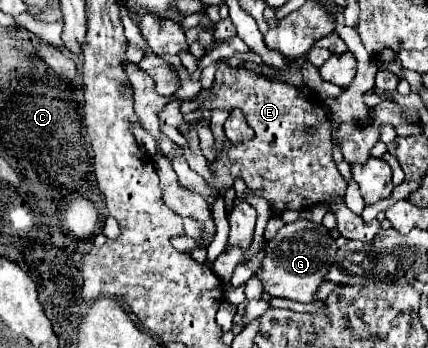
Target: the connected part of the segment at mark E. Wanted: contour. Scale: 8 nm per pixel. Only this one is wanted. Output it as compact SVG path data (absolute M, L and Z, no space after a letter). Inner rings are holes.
M221 65L217 69L215 75L215 85L213 85L213 93L215 97L203 103L203 109L241 109L247 117L249 127L255 131L255 139L245 141L245 143L233 143L229 147L221 147L215 143L217 149L217 163L211 165L211 169L215 171L217 179L215 183L211 183L211 187L215 191L219 191L221 187L231 187L235 177L241 177L249 189L263 189L263 197L269 201L271 209L281 215L287 209L305 209L309 205L317 205L323 199L329 197L337 197L343 195L347 189L345 179L341 177L341 173L337 171L337 165L331 157L333 149L331 149L331 122L323 105L317 97L299 97L297 89L289 83L281 83L281 81L265 81L265 77L247 71L247 69L233 69L227 65ZM307 125L315 125L315 129L319 129L319 133L315 133L315 137L311 137L311 141L303 141L303 129L307 129Z

